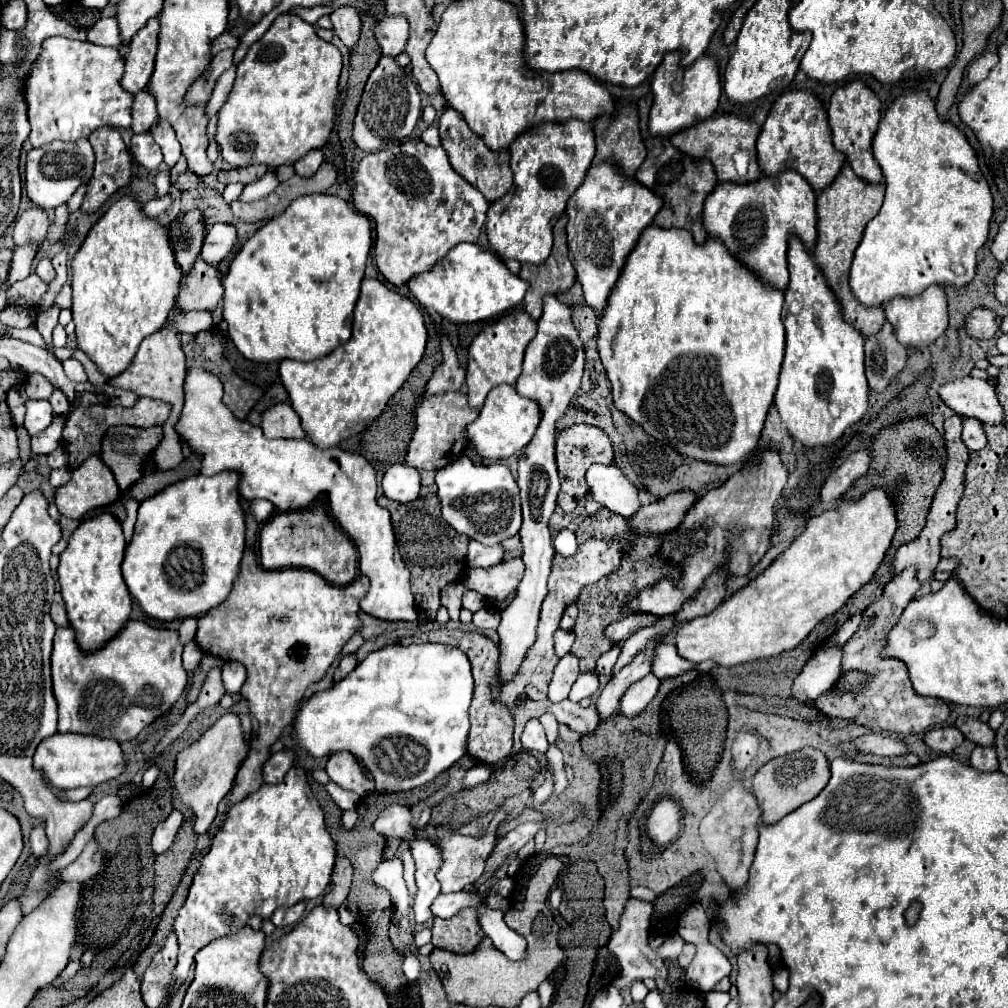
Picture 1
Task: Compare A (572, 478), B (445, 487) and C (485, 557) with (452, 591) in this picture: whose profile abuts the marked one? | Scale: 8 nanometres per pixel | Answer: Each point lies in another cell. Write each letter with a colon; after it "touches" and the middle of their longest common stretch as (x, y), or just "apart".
A: apart
B: apart
C: apart

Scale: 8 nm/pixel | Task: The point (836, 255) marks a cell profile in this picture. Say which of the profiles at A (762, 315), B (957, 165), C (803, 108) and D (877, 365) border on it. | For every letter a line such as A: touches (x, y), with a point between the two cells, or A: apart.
A: apart
B: touches (855, 250)
C: touches (833, 178)
D: touches (877, 332)

